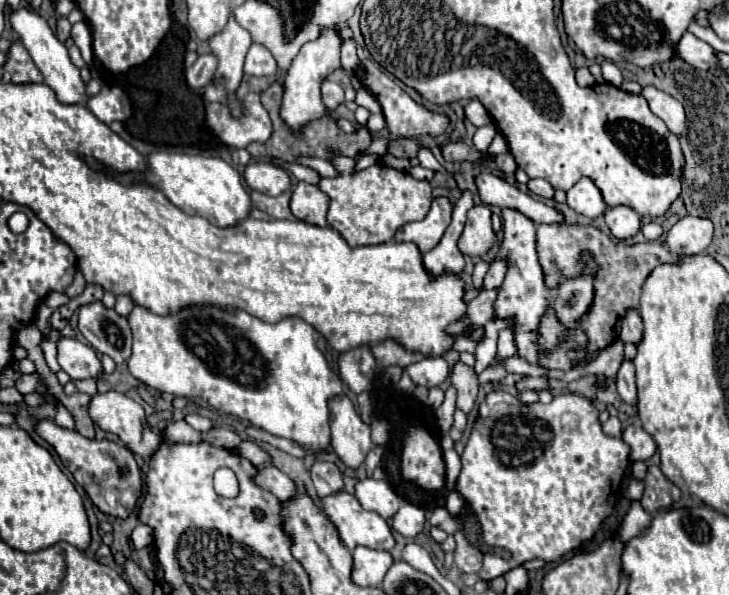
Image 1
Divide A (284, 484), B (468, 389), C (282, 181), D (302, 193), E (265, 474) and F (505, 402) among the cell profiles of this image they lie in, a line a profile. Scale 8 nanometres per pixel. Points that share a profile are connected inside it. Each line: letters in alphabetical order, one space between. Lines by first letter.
A E
B
C
D
F

